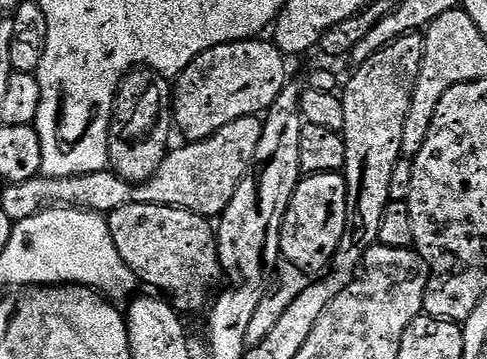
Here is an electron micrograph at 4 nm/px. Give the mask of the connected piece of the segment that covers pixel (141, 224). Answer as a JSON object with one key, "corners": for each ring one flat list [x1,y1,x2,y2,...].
{"corners":[[138,202,115,208,107,217,119,256,123,256,138,283,154,286,154,291,168,296,181,312,210,305,211,295,218,289,217,281,223,278,217,231,210,219,183,208]]}

